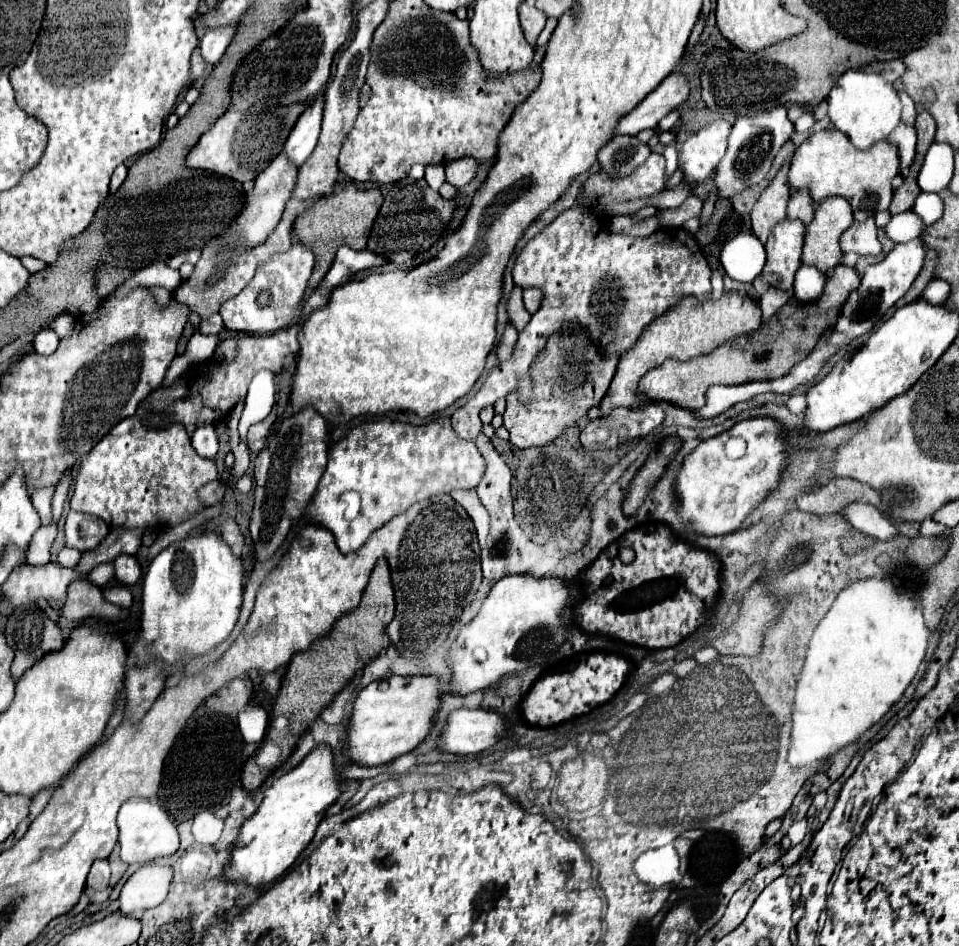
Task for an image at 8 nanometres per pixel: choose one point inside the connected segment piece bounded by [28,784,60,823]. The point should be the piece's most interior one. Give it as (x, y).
(40, 801)

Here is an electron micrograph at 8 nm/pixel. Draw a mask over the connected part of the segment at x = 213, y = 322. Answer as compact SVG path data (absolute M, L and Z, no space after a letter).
M215 313L215 315L209 317L209 319L203 319L201 325L199 325L199 331L201 331L203 335L219 335L221 329L223 329L223 321L221 321L221 315L219 315L219 313Z

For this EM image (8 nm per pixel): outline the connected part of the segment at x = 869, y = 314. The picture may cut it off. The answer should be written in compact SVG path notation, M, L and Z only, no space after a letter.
M917 237L909 243L897 243L895 249L877 265L867 267L861 285L857 287L857 291L853 291L847 299L847 303L843 305L839 319L837 319L837 331L845 331L845 339L855 339L861 337L865 333L869 333L873 329L873 325L883 317L883 313L895 305L897 299L901 299L911 283L915 281L915 277L919 275L921 267L925 263L925 245L923 241Z

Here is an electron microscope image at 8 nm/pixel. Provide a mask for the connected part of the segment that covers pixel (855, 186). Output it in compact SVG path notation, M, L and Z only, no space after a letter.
M825 129L811 133L811 137L797 147L791 159L787 181L793 189L809 189L809 195L815 203L821 203L833 195L847 199L855 213L855 221L865 221L889 207L893 195L891 181L897 173L899 153L897 147L889 141L879 141L877 145L859 151L853 149L845 133L837 129Z

